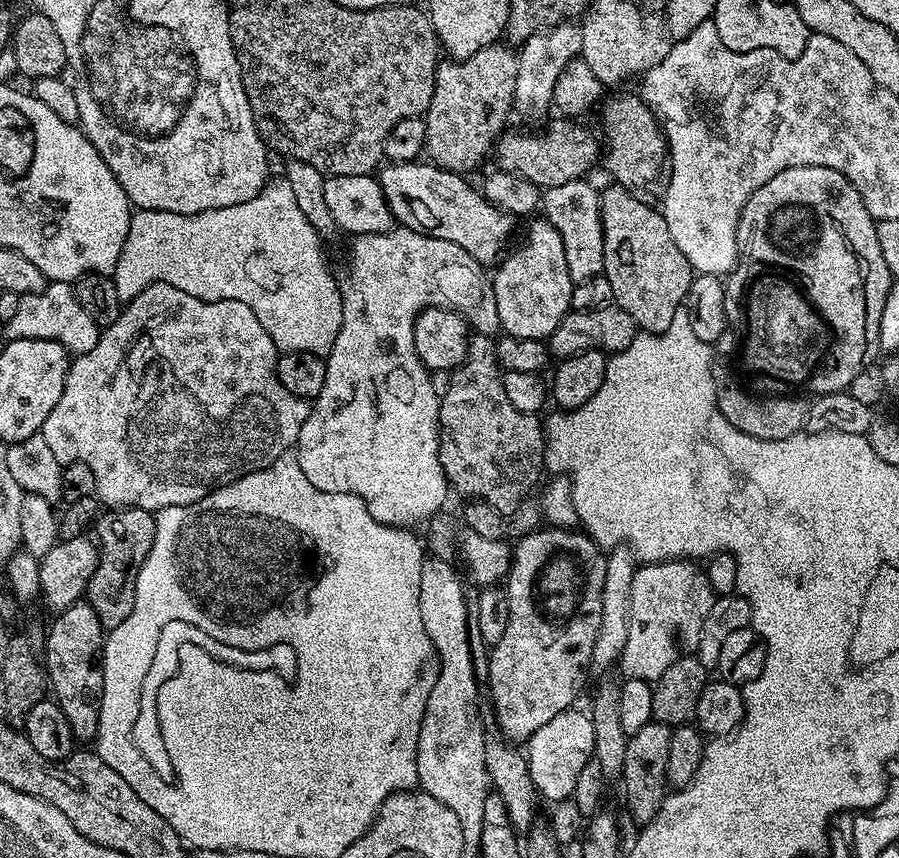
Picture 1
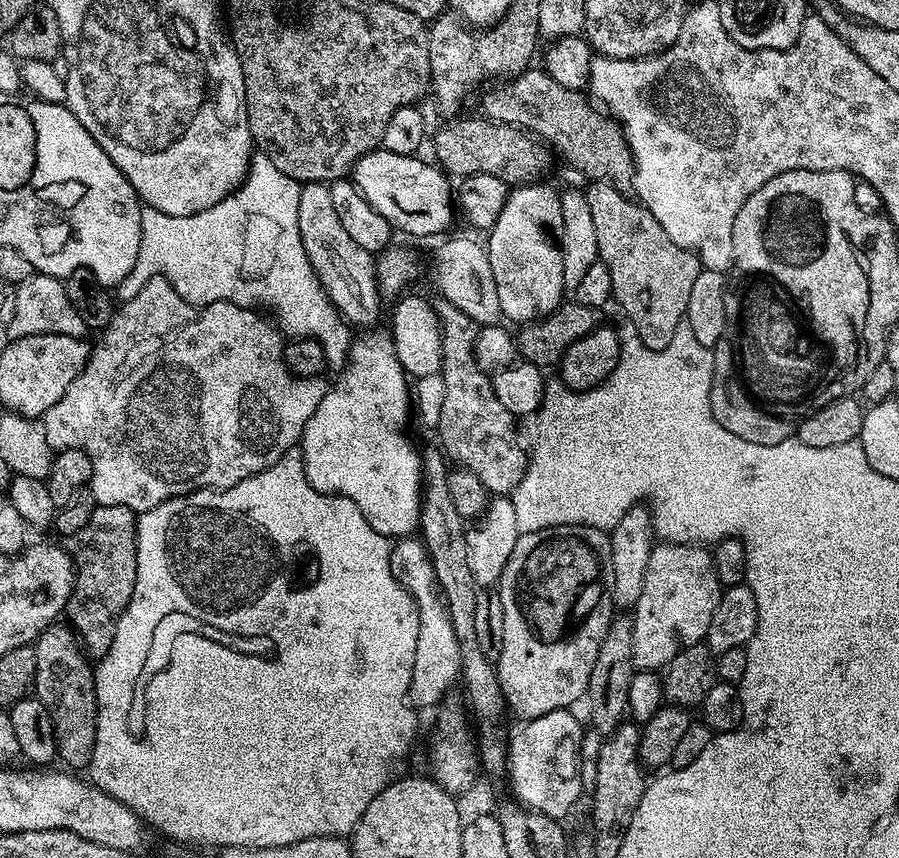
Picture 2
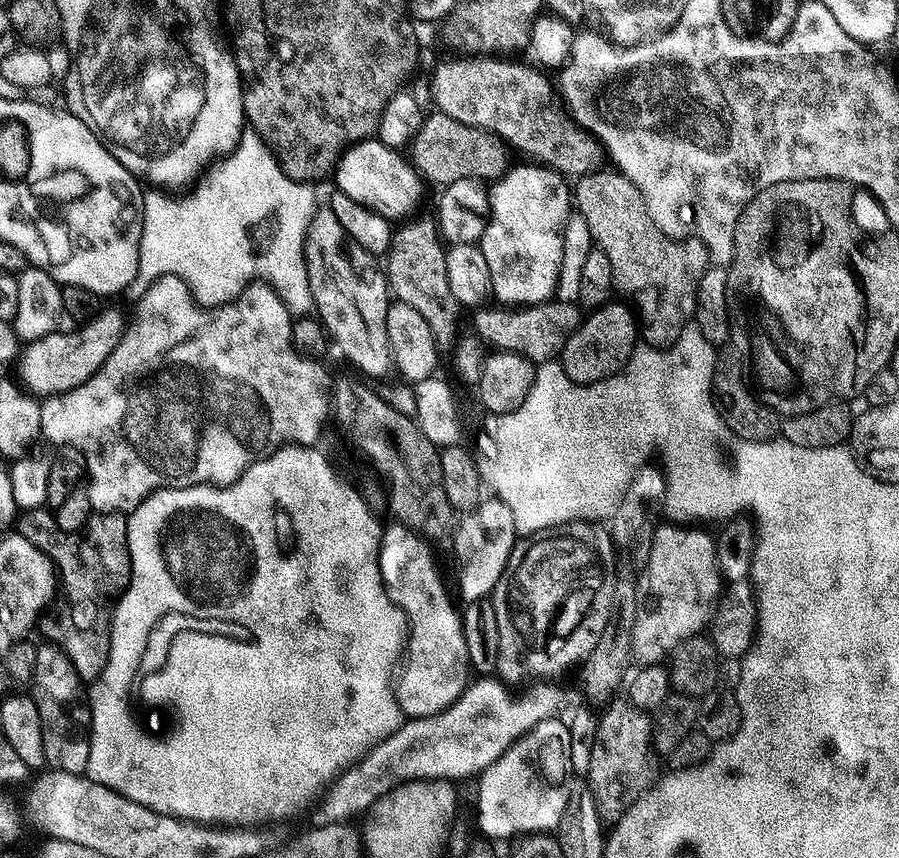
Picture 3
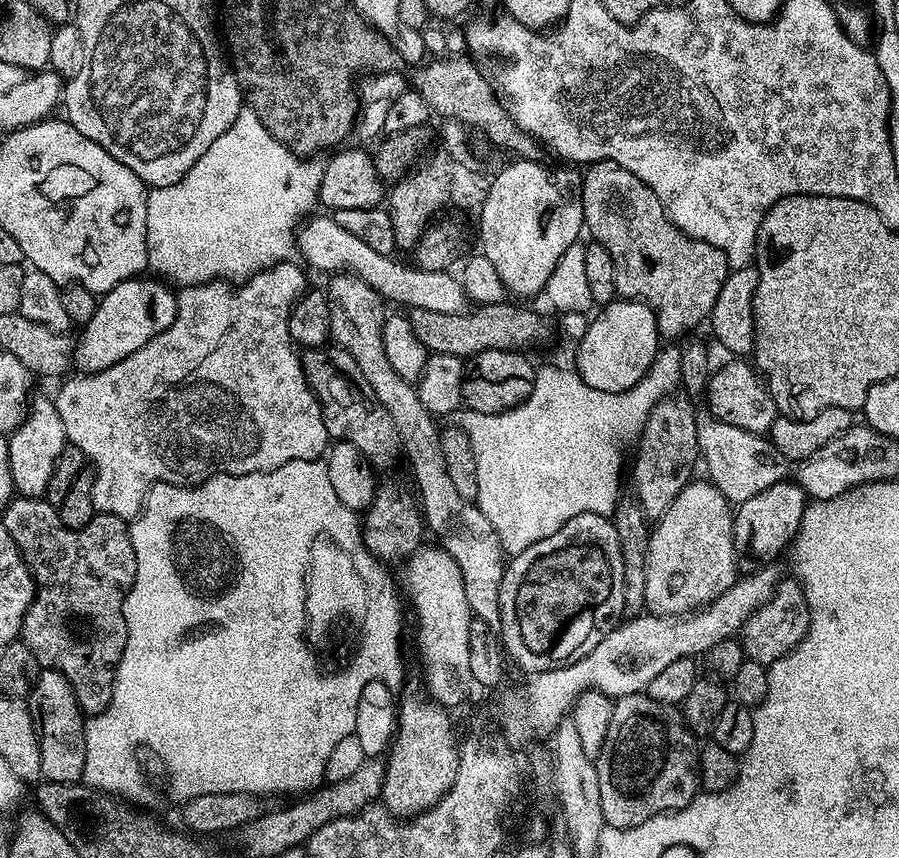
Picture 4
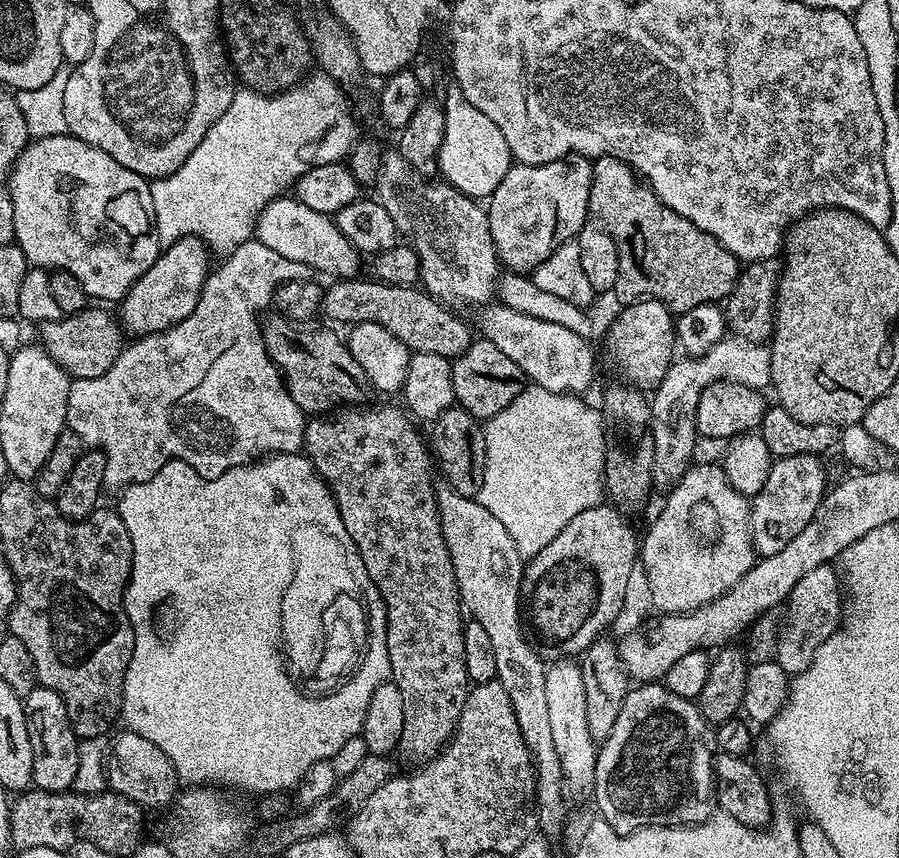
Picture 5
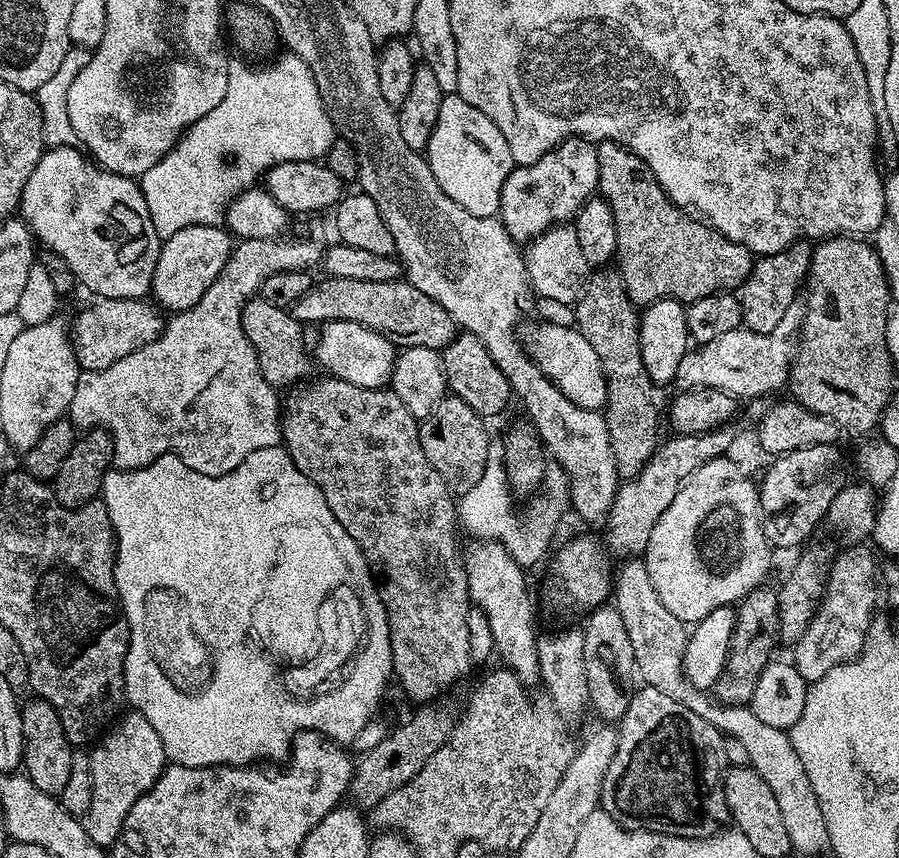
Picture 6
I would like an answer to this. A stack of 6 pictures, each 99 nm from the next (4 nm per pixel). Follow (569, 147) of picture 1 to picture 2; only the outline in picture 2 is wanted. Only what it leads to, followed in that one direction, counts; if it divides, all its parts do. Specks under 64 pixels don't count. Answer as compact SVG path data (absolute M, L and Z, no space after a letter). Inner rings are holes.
M480 116L459 120L448 123L436 136L437 161L449 175L463 178L476 173L489 174L509 186L519 186L541 181L554 161L551 149L523 129Z

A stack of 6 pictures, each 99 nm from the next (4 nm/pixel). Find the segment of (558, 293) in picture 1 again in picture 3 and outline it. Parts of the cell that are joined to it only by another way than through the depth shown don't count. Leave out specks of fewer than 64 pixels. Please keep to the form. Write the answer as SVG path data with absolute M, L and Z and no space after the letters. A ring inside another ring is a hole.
M520 162L517 168L509 167L500 179L491 185L488 194L488 214L484 225L484 232L480 235L478 247L482 254L486 254L486 267L490 269L490 282L492 283L492 296L504 306L527 306L530 304L546 304L555 297L558 286L558 270L562 270L562 242L564 241L564 231L568 226L568 219L574 214L574 192L569 181L552 168L546 168L531 162Z

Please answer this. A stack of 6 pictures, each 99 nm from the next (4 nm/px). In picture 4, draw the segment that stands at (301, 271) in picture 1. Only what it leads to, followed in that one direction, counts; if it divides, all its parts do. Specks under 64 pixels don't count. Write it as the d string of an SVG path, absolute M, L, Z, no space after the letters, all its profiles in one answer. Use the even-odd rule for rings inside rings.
M241 107L235 122L222 134L222 138L214 138L210 150L190 166L190 170L181 180L174 182L170 186L152 188L148 194L148 205L146 206L146 242L148 243L148 268L157 277L165 278L176 286L187 286L190 284L206 284L213 280L223 280L225 282L243 282L255 274L262 272L265 268L273 268L276 264L291 261L297 255L297 229L298 225L313 211L312 207L317 207L320 198L320 183L324 173L325 161L320 158L301 158L296 156L285 144L270 130L266 128L254 114L251 108Z

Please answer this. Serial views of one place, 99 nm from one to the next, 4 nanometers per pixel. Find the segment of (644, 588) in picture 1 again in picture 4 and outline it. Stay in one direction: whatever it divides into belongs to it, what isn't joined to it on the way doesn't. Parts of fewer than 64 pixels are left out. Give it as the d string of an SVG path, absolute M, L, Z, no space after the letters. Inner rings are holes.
M689 482L670 502L670 506L655 521L648 538L648 557L646 558L646 590L644 602L647 611L654 616L679 618L691 614L705 604L712 603L731 584L738 579L734 542L732 541L733 505L711 484Z

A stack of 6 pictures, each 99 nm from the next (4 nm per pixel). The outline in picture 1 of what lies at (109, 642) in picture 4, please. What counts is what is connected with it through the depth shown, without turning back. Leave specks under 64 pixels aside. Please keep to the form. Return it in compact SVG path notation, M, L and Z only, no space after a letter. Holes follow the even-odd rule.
M141 508L108 510L99 517L94 525L94 536L98 541L100 557L98 566L88 583L86 599L98 614L98 622L106 630L122 626L134 610L136 598L136 578L146 562L156 537L156 518L153 513Z

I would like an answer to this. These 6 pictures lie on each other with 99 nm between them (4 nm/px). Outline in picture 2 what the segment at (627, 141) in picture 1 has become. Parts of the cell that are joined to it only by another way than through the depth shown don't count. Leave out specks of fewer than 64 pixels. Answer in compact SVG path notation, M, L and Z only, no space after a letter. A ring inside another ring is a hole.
M543 70L523 72L488 90L482 111L487 119L531 133L537 140L543 141L557 157L560 155L570 167L589 176L589 181L607 181L621 190L633 187L636 167L624 137L624 129L603 111L593 107L583 91L558 86L558 82L554 82L554 78L550 78L550 74Z

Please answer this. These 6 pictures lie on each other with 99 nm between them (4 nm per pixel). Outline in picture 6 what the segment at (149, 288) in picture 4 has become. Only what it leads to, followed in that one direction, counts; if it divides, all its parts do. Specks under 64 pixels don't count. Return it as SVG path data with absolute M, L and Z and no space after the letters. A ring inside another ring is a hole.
M191 224L178 230L178 234L170 234L160 245L150 289L151 299L168 314L190 310L218 278L233 247L234 240L228 228L215 224Z

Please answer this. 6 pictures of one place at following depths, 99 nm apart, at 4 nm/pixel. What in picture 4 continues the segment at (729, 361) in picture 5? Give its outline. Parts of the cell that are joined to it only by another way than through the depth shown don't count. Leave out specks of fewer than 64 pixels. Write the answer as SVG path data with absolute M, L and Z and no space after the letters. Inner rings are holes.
M669 394L657 402L654 410L650 410L650 418L646 418L644 432L635 449L632 480L636 486L634 495L650 518L659 518L693 479L692 467L698 464L696 409L697 405L687 395Z

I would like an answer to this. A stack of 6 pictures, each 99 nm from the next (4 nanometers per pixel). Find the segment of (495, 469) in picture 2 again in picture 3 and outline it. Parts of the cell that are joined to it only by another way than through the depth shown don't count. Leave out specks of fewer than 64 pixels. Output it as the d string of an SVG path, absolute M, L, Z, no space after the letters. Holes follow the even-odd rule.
M418 215L405 219L392 233L392 241L386 253L388 287L399 303L408 304L418 310L418 314L426 318L432 329L443 334L455 328L456 315L459 314L462 304L454 298L450 290L448 257L442 243L437 217Z

